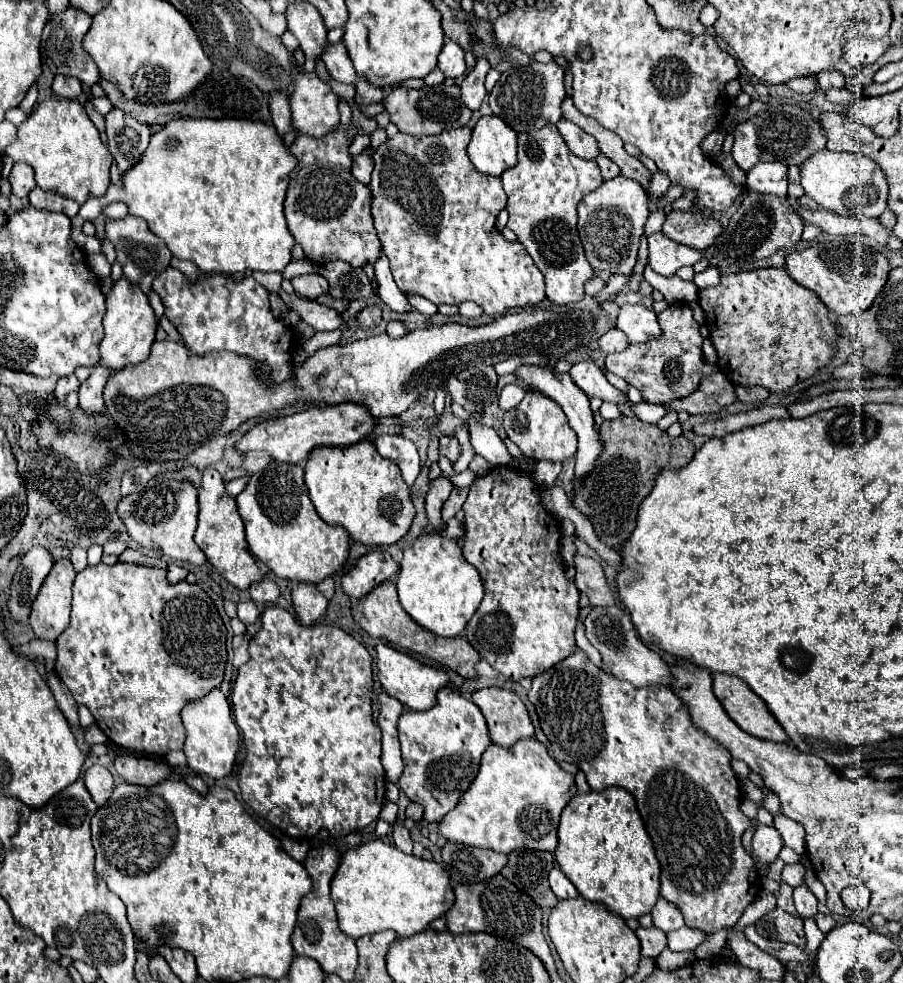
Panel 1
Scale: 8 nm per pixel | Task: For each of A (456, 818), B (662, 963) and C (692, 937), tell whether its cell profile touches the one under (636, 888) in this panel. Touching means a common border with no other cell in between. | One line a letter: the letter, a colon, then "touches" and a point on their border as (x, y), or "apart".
A: touches (559, 821)
B: apart
C: apart

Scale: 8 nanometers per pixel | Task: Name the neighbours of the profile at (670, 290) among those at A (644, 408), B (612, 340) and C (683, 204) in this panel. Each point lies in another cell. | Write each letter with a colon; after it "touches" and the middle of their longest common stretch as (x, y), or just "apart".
A: apart
B: apart
C: apart

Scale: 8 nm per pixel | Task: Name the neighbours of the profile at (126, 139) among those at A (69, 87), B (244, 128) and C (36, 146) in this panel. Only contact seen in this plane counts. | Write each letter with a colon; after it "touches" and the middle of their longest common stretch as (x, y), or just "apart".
A: apart
B: touches (141, 157)
C: touches (109, 152)

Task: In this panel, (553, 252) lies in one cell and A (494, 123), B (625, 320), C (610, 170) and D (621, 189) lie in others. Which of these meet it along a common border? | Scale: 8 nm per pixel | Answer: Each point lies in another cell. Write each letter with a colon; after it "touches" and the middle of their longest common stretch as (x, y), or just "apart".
A: touches (516, 157)
B: apart
C: touches (599, 169)
D: touches (577, 229)

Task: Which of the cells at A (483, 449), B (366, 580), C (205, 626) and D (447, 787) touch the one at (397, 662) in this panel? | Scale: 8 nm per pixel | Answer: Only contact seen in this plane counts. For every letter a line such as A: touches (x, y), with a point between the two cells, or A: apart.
A: apart
B: apart
C: apart
D: touches (430, 706)

